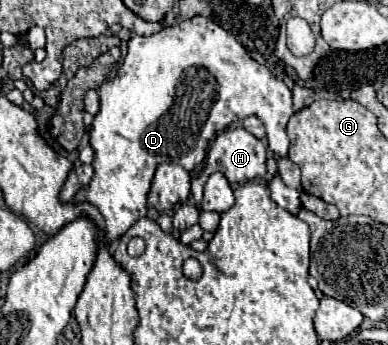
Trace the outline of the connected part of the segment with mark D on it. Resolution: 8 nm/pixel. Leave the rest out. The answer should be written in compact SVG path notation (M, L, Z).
M195 16L191 20L165 26L151 36L131 36L125 60L113 80L99 86L101 110L89 130L89 144L95 148L95 176L91 184L77 192L75 202L91 202L105 218L107 242L123 236L131 224L147 214L147 192L153 172L161 162L175 162L187 172L203 164L207 148L215 134L223 132L231 122L245 116L257 116L267 130L267 144L277 156L287 156L289 138L285 126L293 114L291 90L283 80L275 78L265 66L259 66L241 42L209 18Z

